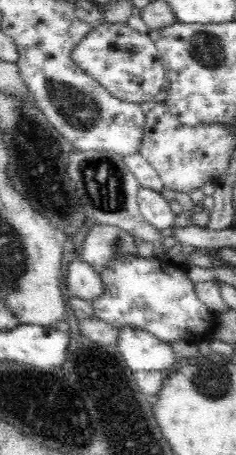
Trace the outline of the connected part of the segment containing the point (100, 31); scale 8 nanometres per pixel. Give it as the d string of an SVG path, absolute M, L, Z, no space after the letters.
M104 22L94 28L80 44L74 46L72 62L86 74L100 82L112 96L130 102L142 104L152 100L166 82L166 72L158 56L158 48L148 34L132 30L128 24L110 24Z

